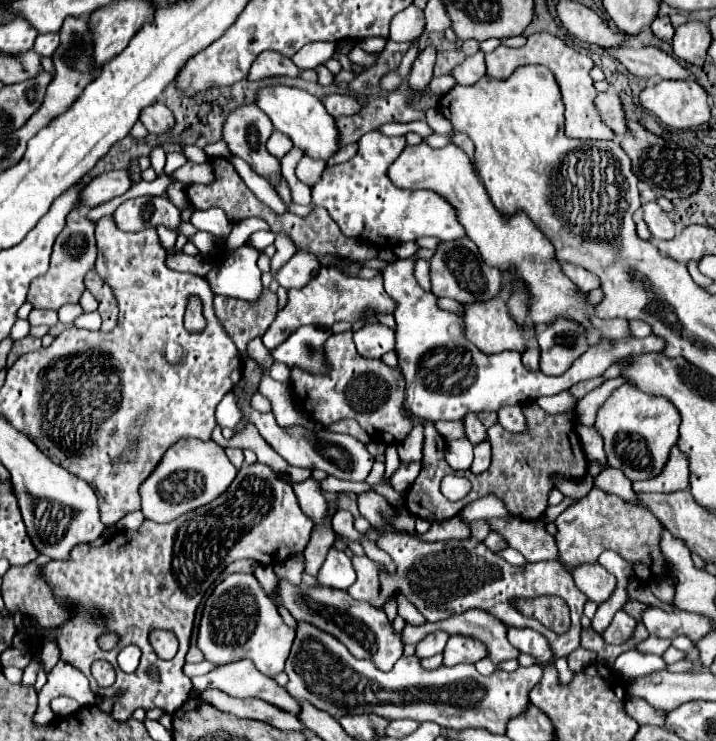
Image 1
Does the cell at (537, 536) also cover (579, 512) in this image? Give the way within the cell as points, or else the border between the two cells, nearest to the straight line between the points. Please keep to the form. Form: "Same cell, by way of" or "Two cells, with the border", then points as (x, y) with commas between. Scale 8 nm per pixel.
Two cells, with the border (555, 535), (555, 542), (559, 551), (560, 561)

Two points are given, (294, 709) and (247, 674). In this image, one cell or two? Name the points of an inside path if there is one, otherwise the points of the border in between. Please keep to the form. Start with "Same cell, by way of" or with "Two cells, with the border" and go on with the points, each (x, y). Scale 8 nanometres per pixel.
Same cell, by way of (271, 686)

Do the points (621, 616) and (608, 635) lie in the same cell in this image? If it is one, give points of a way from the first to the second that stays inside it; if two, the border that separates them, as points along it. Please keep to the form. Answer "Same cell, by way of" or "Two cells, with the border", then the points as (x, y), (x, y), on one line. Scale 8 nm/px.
Same cell, by way of (615, 626)

